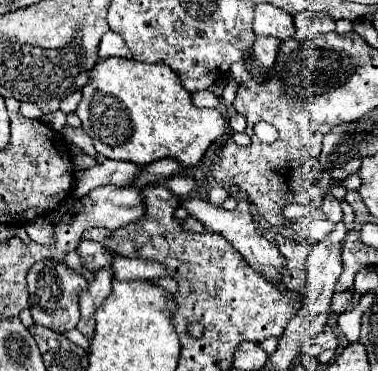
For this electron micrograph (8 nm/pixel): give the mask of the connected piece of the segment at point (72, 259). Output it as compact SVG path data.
M73 250L66 255L64 263L76 272L84 275L87 280L90 281L94 278L94 273L86 270L86 268L82 266L81 258L78 256L76 250Z

